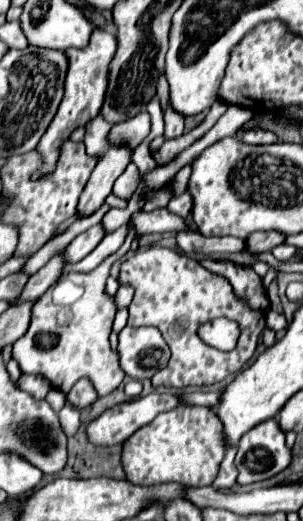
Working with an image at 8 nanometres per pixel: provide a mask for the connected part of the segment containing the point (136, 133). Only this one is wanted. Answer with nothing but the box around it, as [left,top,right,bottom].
[109,111,151,150]

